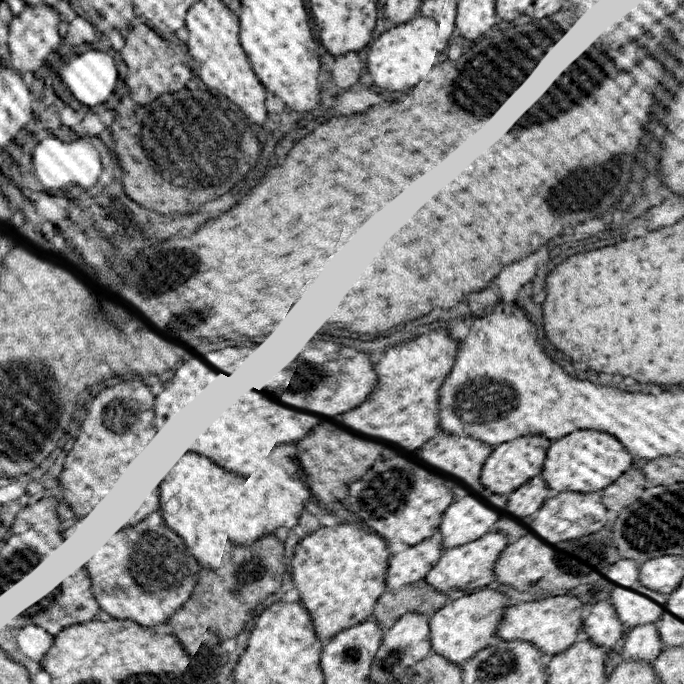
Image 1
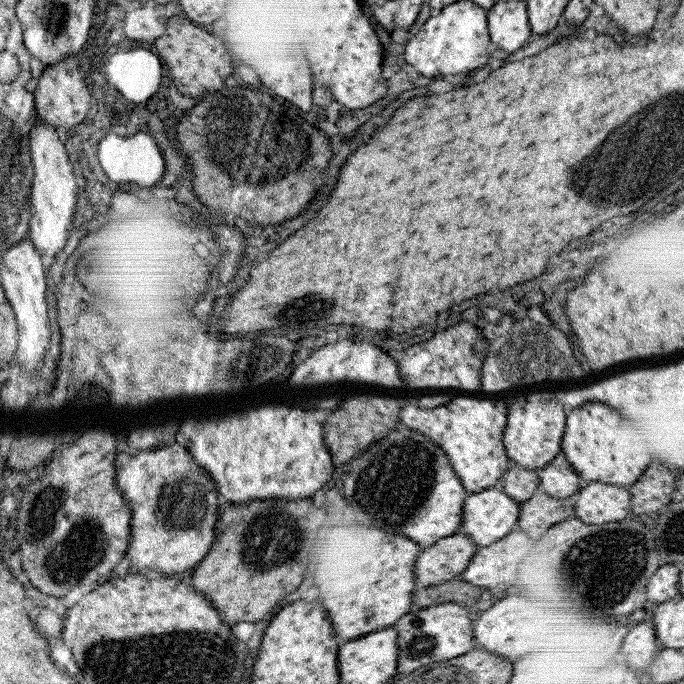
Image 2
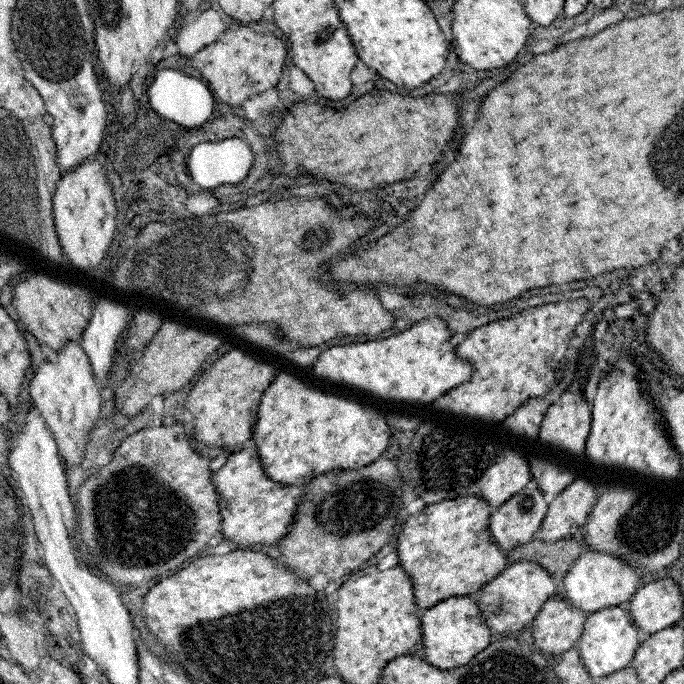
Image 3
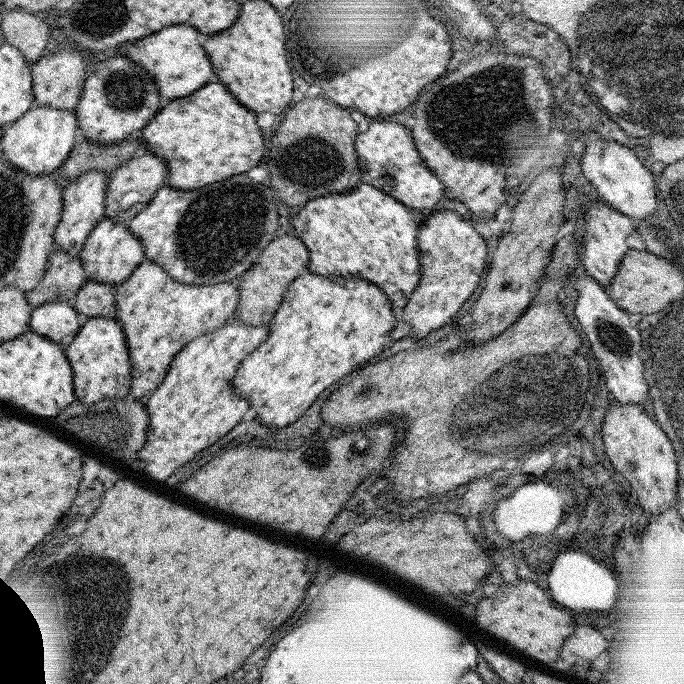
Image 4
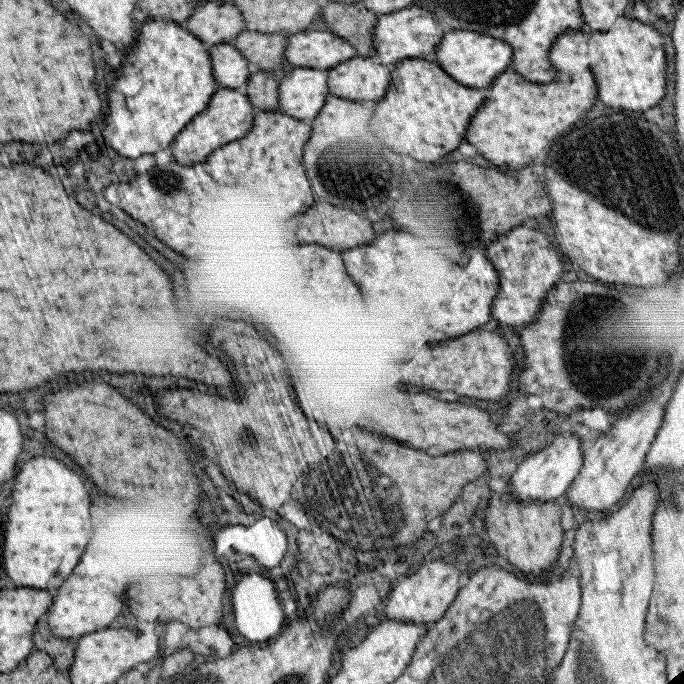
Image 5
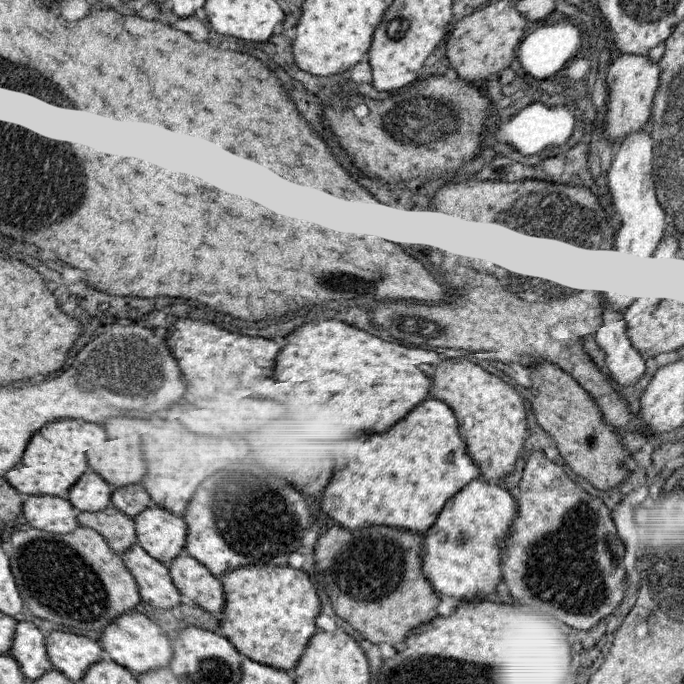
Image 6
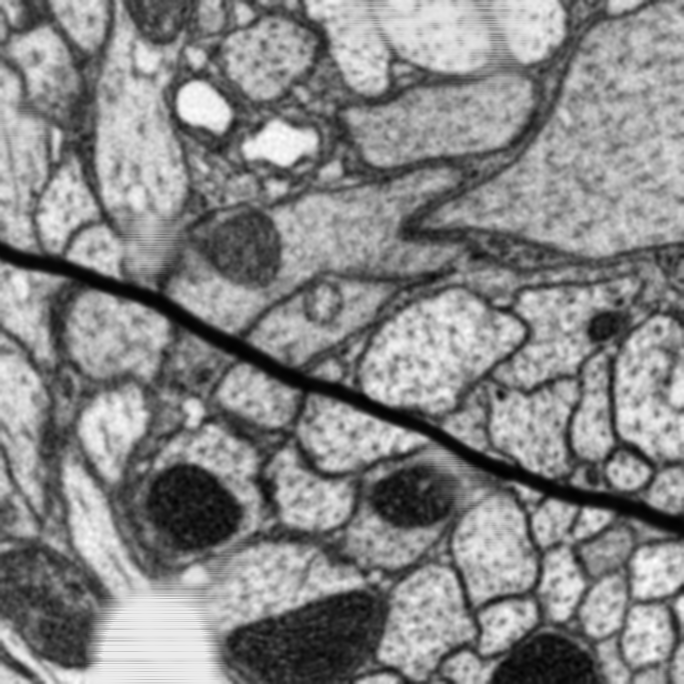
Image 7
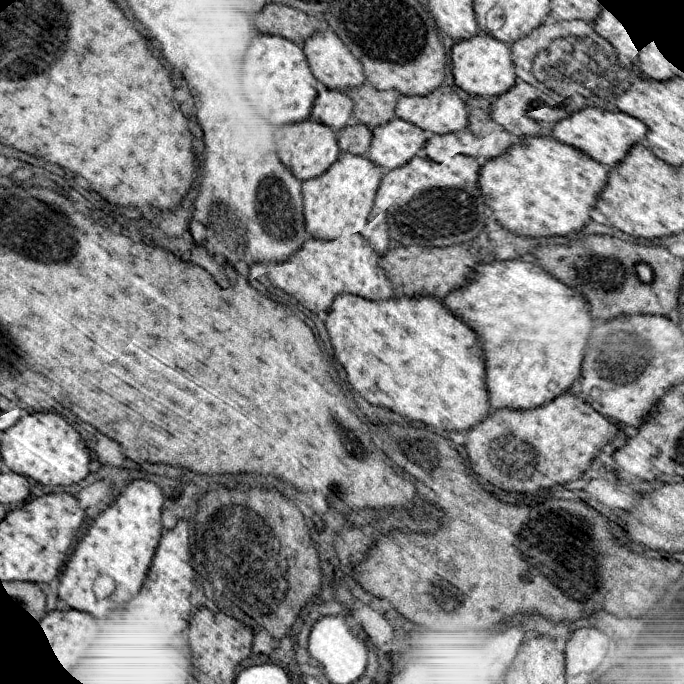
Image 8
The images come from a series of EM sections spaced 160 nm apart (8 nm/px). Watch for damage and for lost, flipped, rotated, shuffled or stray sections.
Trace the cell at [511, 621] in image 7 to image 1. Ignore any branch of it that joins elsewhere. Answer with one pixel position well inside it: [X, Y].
[346, 662]

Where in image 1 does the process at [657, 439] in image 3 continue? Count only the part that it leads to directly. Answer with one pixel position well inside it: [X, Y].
[584, 461]

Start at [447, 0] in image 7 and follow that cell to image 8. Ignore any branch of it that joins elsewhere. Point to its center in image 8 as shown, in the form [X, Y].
[121, 544]

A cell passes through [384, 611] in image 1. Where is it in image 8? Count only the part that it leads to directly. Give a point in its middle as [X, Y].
[480, 123]

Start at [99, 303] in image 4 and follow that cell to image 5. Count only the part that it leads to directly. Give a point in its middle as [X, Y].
[264, 92]

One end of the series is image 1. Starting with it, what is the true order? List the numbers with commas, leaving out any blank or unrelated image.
1, 8, 2, 6, 4, 3, 5, 7

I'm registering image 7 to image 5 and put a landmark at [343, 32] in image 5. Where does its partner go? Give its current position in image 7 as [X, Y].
[581, 548]

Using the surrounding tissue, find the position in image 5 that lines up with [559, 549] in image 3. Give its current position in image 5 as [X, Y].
[369, 40]

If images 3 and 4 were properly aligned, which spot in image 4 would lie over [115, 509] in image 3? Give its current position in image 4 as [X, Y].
[494, 138]

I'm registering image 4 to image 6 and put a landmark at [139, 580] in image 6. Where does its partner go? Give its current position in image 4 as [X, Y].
[81, 194]

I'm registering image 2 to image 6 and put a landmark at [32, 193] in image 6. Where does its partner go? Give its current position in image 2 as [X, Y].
[651, 169]

